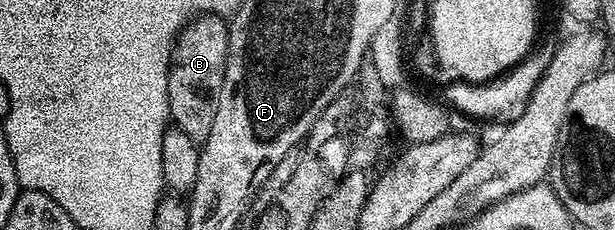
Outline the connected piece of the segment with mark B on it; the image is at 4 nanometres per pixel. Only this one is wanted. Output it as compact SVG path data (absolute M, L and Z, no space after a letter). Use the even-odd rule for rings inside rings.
M196 17L179 32L171 56L171 72L167 75L169 85L169 105L171 106L171 119L174 126L184 131L190 139L202 141L206 139L209 129L213 125L214 102L203 96L203 91L218 92L223 86L225 65L227 64L227 33L229 27L219 17Z

